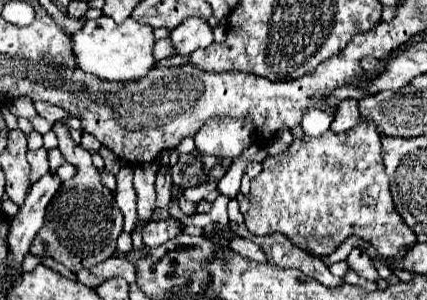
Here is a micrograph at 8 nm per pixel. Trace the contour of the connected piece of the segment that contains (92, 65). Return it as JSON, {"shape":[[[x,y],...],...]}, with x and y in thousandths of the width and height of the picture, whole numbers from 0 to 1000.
{"shape":[[[237,53],[227,67],[204,67],[190,100],[180,100],[166,120],[171,140],[171,187],[180,220],[199,247],[218,247],[237,267],[265,267],[265,273],[302,273],[311,260],[340,253],[363,200],[354,180],[358,160],[358,93],[311,73],[297,60],[293,73],[274,80],[255,53]]]}

